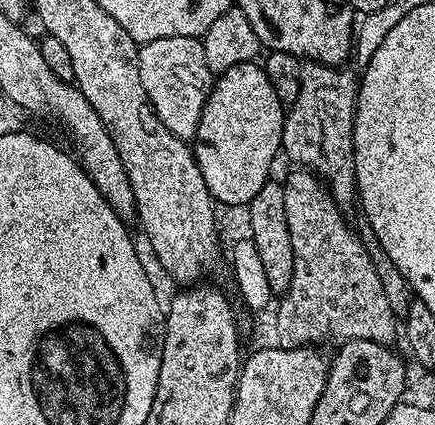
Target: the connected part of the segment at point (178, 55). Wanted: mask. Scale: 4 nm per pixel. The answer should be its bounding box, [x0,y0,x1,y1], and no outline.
[138,37,216,140]

